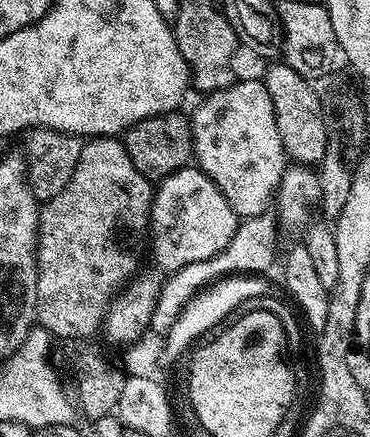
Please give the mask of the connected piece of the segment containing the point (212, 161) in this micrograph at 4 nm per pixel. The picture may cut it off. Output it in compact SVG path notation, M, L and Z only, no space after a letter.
M258 78L247 79L244 83L236 81L221 91L212 91L204 99L207 100L196 109L195 115L190 116L194 162L225 193L240 220L264 214L267 198L272 198L285 168L281 133L277 133L277 117L273 113L273 97L269 97L269 89L265 89Z

